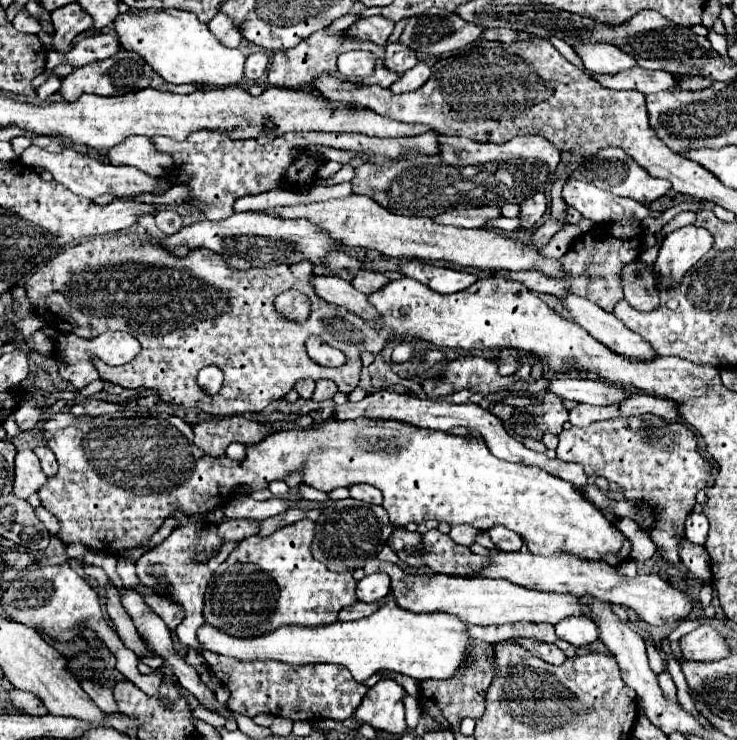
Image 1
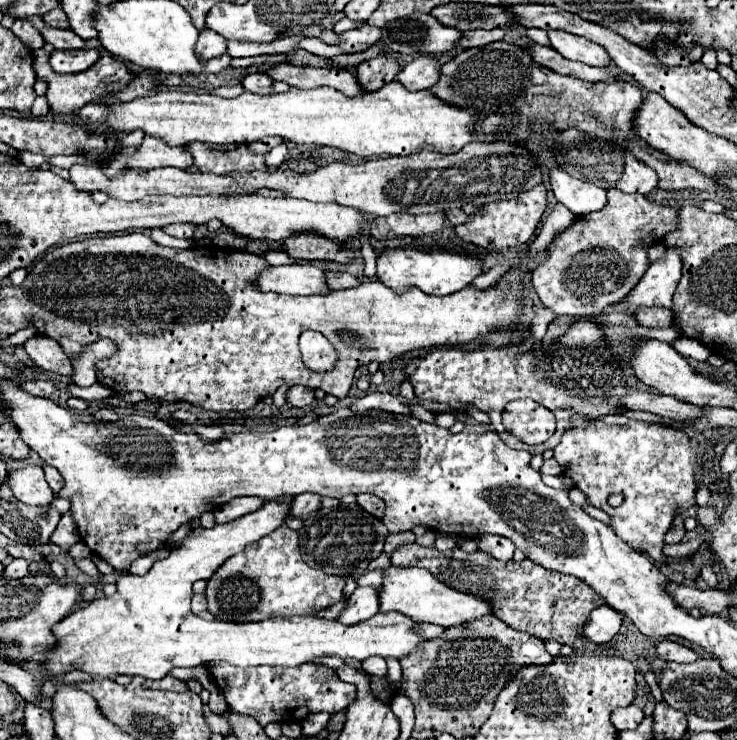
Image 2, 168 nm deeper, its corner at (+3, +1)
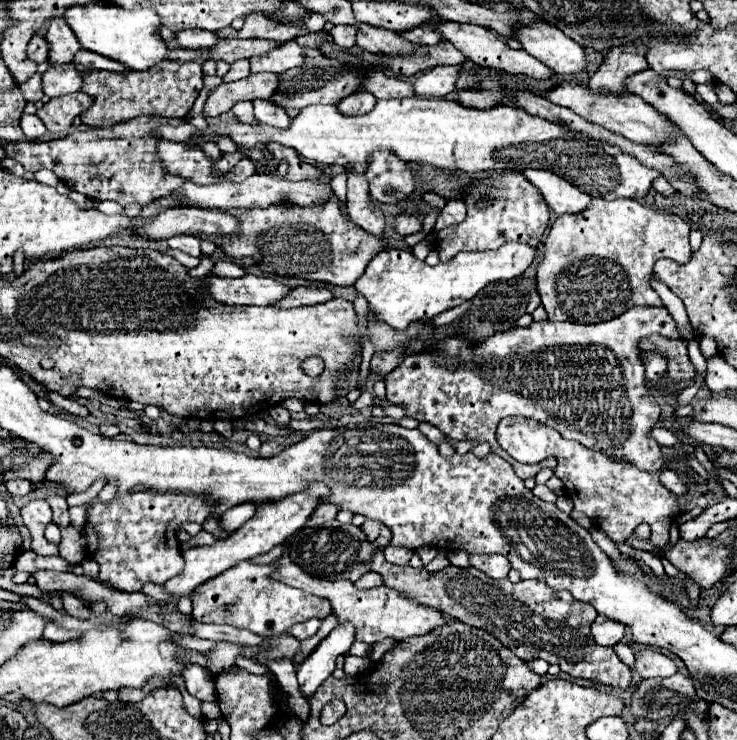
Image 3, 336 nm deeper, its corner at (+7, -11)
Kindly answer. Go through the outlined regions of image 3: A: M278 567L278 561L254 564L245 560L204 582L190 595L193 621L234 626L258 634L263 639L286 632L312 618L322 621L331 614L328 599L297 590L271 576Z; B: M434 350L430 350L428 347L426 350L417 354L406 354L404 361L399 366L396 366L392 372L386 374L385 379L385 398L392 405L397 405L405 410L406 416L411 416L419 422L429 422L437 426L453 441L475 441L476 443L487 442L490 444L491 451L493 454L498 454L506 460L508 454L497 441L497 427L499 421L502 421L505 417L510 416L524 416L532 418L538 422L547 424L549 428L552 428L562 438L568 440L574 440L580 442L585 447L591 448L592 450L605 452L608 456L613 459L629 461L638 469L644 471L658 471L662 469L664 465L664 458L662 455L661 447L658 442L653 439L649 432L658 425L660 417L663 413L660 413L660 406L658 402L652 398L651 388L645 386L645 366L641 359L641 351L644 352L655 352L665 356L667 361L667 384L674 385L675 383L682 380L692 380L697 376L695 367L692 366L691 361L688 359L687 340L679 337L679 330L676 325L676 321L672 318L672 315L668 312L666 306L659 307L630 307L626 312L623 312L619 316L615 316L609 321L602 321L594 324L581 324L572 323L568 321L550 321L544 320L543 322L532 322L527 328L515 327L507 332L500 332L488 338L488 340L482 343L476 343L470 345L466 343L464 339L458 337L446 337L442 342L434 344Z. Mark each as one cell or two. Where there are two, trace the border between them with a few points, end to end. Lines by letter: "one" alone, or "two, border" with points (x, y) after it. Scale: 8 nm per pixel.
A: one
B: two, border (679, 337), (673, 338), (651, 333), (639, 341), (638, 347), (641, 350)

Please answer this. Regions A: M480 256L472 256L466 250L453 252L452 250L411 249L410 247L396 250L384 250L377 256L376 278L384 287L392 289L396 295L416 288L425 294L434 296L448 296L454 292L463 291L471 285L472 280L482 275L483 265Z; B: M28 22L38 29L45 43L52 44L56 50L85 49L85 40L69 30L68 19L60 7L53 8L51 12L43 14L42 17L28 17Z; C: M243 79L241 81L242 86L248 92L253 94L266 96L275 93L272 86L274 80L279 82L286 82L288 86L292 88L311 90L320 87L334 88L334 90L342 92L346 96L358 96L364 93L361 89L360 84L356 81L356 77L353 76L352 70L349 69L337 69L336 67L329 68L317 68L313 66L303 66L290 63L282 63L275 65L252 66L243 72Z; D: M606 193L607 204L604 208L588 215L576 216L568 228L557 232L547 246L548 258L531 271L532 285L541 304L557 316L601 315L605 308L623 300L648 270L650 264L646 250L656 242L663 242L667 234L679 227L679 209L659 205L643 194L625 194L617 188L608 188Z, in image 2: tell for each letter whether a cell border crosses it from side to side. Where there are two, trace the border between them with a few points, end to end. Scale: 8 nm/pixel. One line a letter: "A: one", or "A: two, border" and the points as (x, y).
A: one
B: two, border (41, 17), (49, 26), (68, 29)
C: two, border (243, 74), (261, 70), (273, 80)
D: one

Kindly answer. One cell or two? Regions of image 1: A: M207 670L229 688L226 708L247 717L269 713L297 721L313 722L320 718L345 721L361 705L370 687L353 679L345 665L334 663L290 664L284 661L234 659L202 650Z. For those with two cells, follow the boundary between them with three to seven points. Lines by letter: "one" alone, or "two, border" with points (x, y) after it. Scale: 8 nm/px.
A: one

